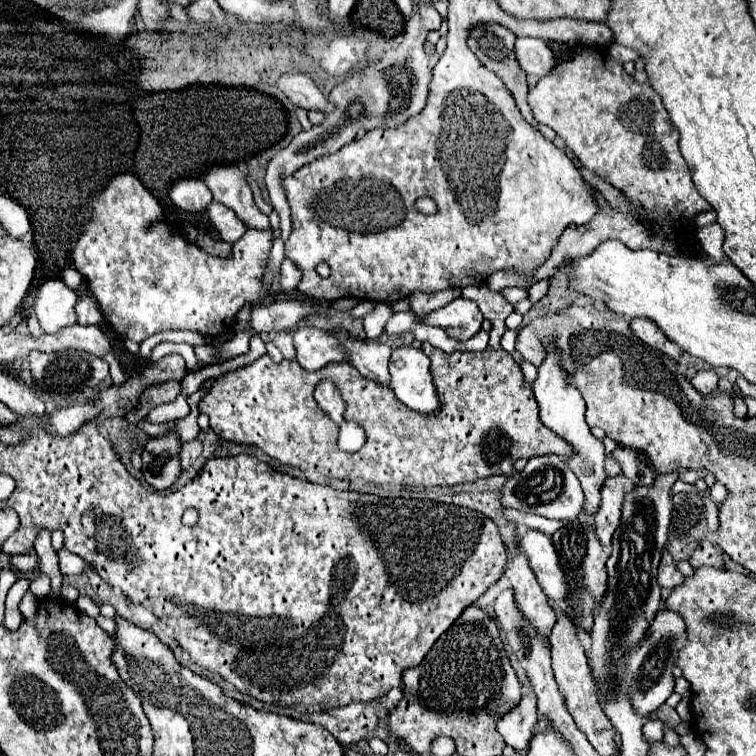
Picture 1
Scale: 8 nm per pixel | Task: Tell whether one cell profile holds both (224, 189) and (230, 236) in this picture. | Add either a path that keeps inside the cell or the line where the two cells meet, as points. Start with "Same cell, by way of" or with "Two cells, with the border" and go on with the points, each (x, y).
Two cells, with the border (213, 200), (219, 201), (228, 209), (232, 209), (236, 217), (248, 228)

